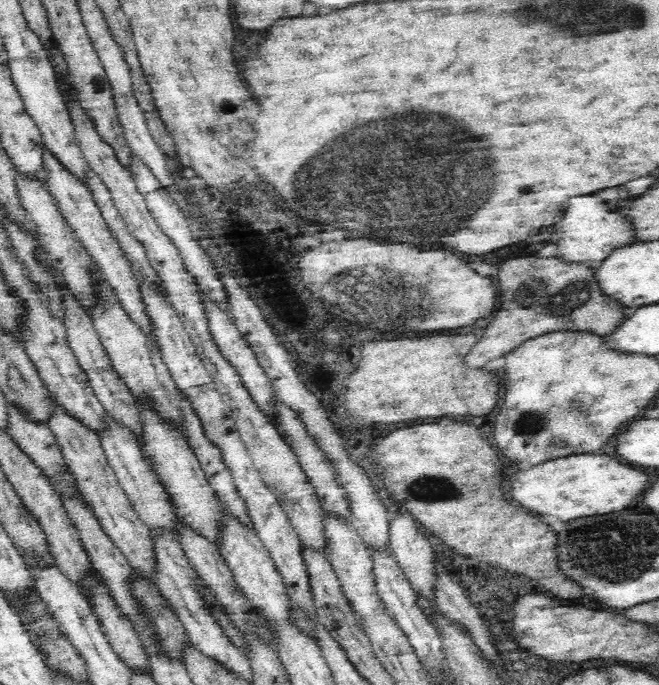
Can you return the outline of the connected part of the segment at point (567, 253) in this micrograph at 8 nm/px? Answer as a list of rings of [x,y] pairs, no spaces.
[[[576,196],[568,198],[562,218],[548,228],[548,238],[544,240],[544,244],[556,246],[556,261],[566,265],[582,264],[594,269],[606,254],[610,254],[610,250],[614,250],[614,247],[632,243],[630,230],[630,222],[620,214],[610,212],[604,200],[596,196]]]

